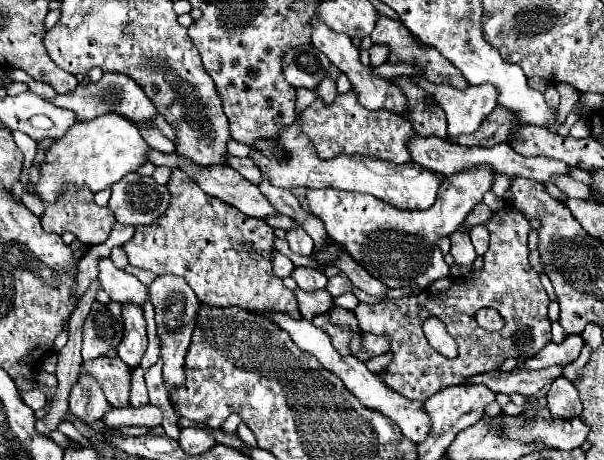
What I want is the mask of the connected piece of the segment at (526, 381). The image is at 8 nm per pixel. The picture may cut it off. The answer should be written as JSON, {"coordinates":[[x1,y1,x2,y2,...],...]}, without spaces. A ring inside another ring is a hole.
{"coordinates":[[553,365,539,371,525,371,515,369,511,373,505,371,491,371,483,375,475,375,469,379,469,383,485,383,493,393,521,393,525,397,537,395,547,383,563,375,563,365]]}

